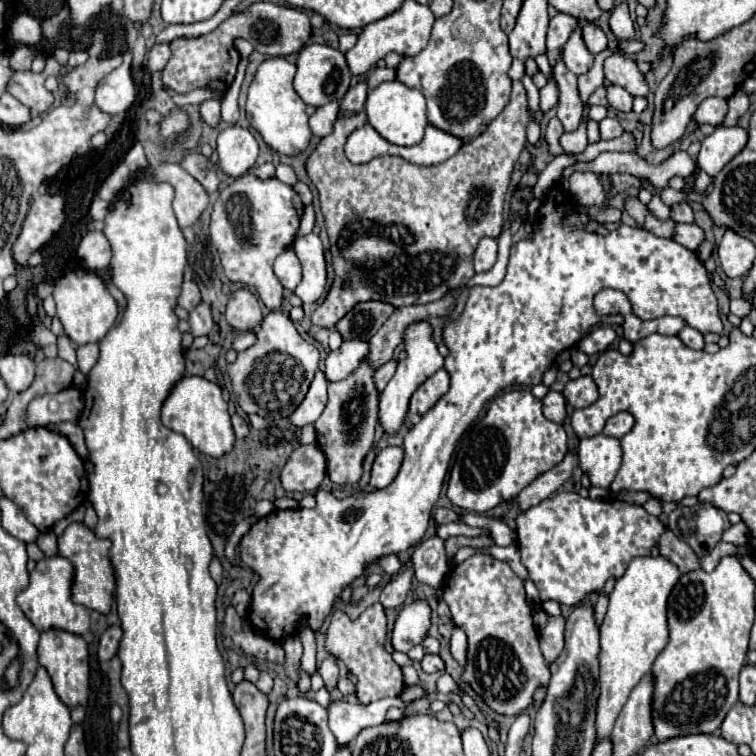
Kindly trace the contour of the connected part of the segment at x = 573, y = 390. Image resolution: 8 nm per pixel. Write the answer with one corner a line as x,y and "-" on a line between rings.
589,375
585,377
579,377
575,381
569,381
563,389
563,397
567,399
567,403
575,409
581,409
581,407
587,407
591,403
597,401
599,397
599,391
597,391
597,385
593,383
593,379

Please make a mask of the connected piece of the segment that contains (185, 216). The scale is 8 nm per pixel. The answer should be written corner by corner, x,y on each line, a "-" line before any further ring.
161,163
155,167
155,175
175,187
175,217
179,227
193,225
209,205
203,185
177,163

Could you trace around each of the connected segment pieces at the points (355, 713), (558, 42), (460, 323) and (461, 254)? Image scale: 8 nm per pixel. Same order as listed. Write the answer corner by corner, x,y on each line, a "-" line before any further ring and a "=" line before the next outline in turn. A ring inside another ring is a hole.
397,697
384,698
369,705
353,705
345,701
335,701
329,705
329,729
337,739
337,745
349,745
357,733
361,733
365,727
381,725
387,721
387,709
389,707
402,708
409,705
=
557,13
549,21
549,29
547,29
547,57
549,57
549,65
551,67
557,63
557,57
561,57
563,45
569,39
573,29
577,29
577,19
571,17
571,15
=
559,189
547,193
539,209
539,231
535,231
531,239
519,241
511,247
505,279
497,287
471,287
463,313
443,325
443,341
449,347
445,371
451,377
451,387
405,435
405,459
393,483
385,489
355,493
345,499
337,499
329,491
317,489
317,505
313,509
275,509
267,517
259,519
247,535
243,535
239,543
241,561
261,577
253,587
251,605
247,609
247,621
257,635
281,643
285,637
295,635
301,623
307,623
307,627
317,633
325,617
333,611
341,591
363,575
365,565
375,563
385,555
407,551
423,539
431,509
439,499
443,479
449,469
451,453
463,431
469,429
481,413
481,407
493,399
493,395
505,387
531,387
541,383
543,373
555,363
561,351
577,345
589,333
589,327
603,323
603,319
593,311
593,297
601,289
621,289
631,301
633,315
639,319
671,315
681,317
689,327
701,331
703,335
723,331
723,323
717,313
717,297
695,251
683,249
677,241
657,237
647,229
633,229
627,225
619,225
607,237
589,233
583,229
587,217
583,213
573,213
571,205
559,205
565,201
567,195
=
513,81
513,93
511,93
511,101
509,105
489,123
487,131
481,133
477,139
469,141
465,147
461,147
453,157
449,157
447,161
439,163
439,165
431,165
431,167
419,167
419,165
413,165
413,163
407,163
405,159
401,157
391,157
391,155
383,155
383,157
377,157
365,165
353,165
345,155
343,155
343,145
345,145
345,139
349,137
349,133
352,133
355,129
362,127
367,123
367,115
365,111
361,113
353,113
353,115
343,115
343,111
339,111
339,117
335,121
335,129
331,135
323,137
321,143
317,145
317,149
313,151
313,155
309,157
307,161
307,173
313,181
313,185
319,189
319,201
321,201
321,213
325,217
325,229
327,229
327,235
329,235
329,243
331,243
331,255
333,255
333,269
335,269
335,279
333,279
333,285
325,297
325,301
315,309
313,313
313,323
319,325
319,327
335,327
335,323
345,315
349,313
349,309
353,309
353,305
361,303
361,301
369,301
371,297
379,297
379,301
385,301
393,307
403,307
403,305
415,305
415,303
431,303
431,301
437,301
441,299
443,295
447,295
451,289
455,287
461,287
463,283
467,283
475,271
473,271
473,253
475,253
475,247
479,243
481,237
499,237
501,233
501,227
503,227
503,199
505,199
505,193
507,193
507,187
509,187
509,181
511,181
511,173
513,173
513,167
519,159
519,153
523,151
525,143
527,143
527,125
531,121
531,115
529,115
529,105
527,105
527,91
523,87
521,81

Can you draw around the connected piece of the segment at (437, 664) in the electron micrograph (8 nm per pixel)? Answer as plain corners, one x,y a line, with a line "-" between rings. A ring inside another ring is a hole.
425,655
421,661
421,667
425,673
437,673
437,671
445,669
445,663
441,661
439,655

